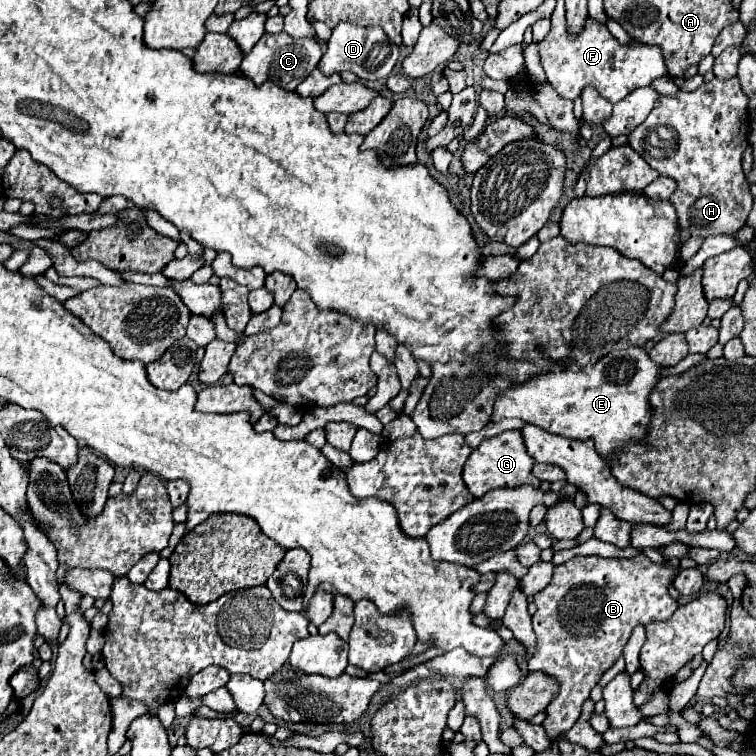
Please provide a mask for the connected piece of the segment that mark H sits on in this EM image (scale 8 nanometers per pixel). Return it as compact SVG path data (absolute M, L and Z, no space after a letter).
M739 77L733 79L711 79L705 81L695 91L679 91L671 97L659 97L659 103L653 107L651 115L631 131L629 145L655 169L659 175L671 177L677 181L677 191L671 195L671 203L677 211L677 223L691 231L693 237L711 237L711 235L733 235L737 233L751 211L753 195L745 173L741 169L741 157L747 147L749 133L749 113L747 113L747 95L741 91Z

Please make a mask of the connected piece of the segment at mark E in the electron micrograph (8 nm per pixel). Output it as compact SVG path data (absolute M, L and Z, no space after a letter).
M629 347L629 357L603 357L599 359L599 363L587 367L587 373L581 373L581 369L571 363L567 369L563 367L553 367L553 371L549 373L541 373L539 377L531 379L525 385L517 385L517 389L509 389L509 391L499 391L495 395L495 407L493 407L493 417L491 421L497 419L511 419L511 417L519 417L531 425L537 425L549 433L561 435L561 437L569 437L569 439L595 439L595 447L597 451L611 461L611 457L615 455L617 449L621 449L625 443L629 441L639 441L645 437L647 433L647 425L651 419L651 407L649 407L649 395L655 387L655 383L659 381L659 365L655 365L647 351L643 347Z

